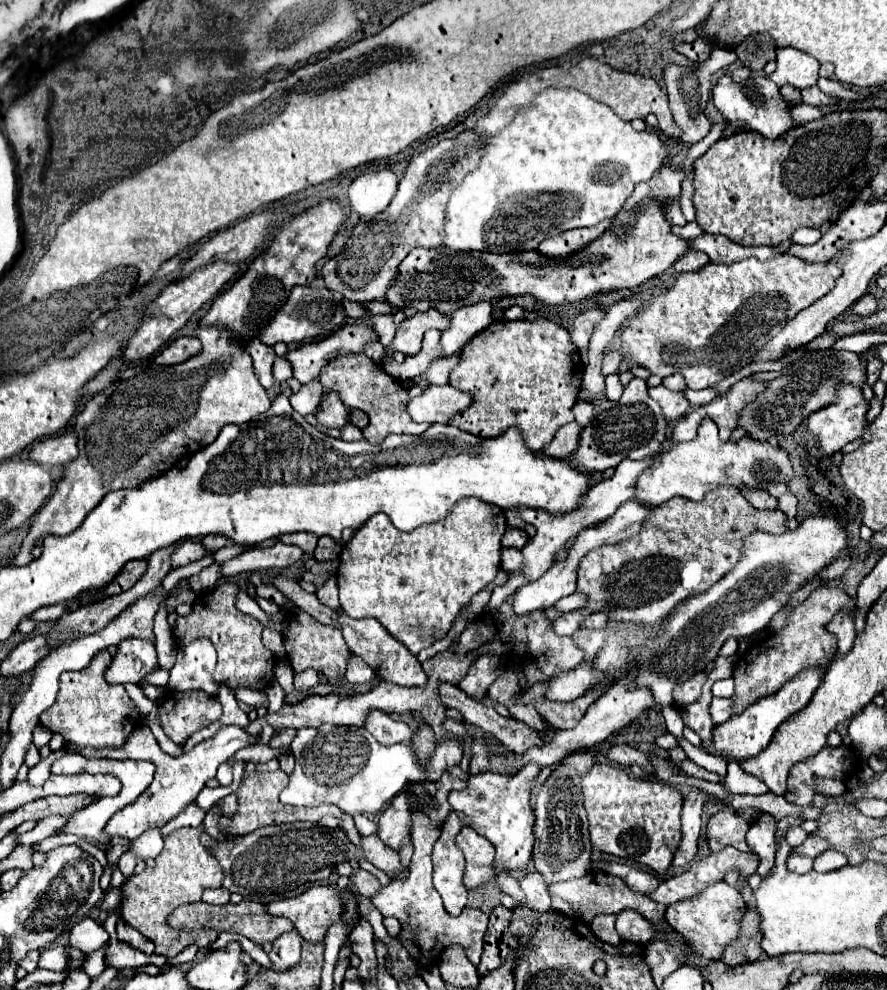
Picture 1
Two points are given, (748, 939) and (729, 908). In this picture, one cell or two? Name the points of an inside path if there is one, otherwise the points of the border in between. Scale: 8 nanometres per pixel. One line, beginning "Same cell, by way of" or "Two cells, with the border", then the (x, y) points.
Two cells, with the border (720, 960), (727, 944), (730, 944), (735, 938), (739, 937), (740, 923), (748, 908)

